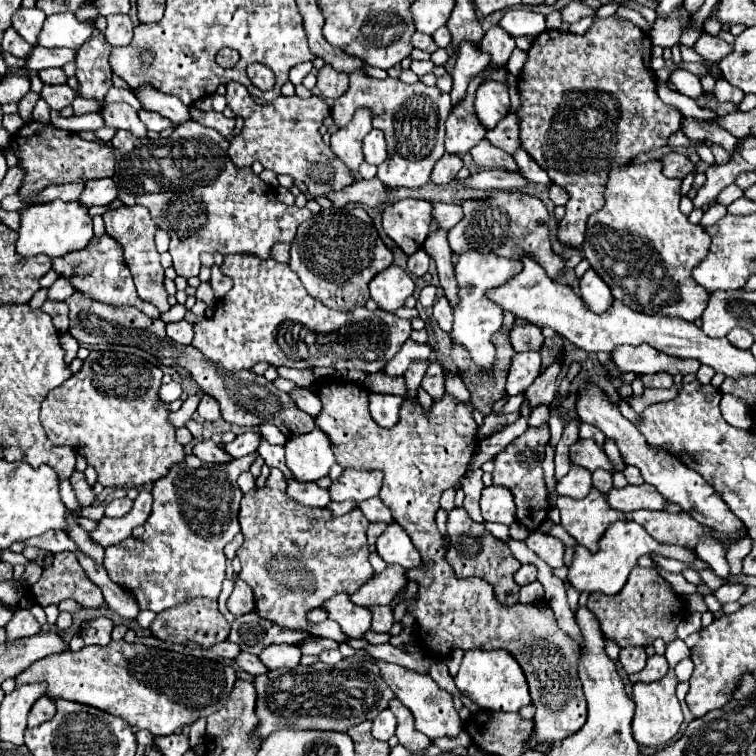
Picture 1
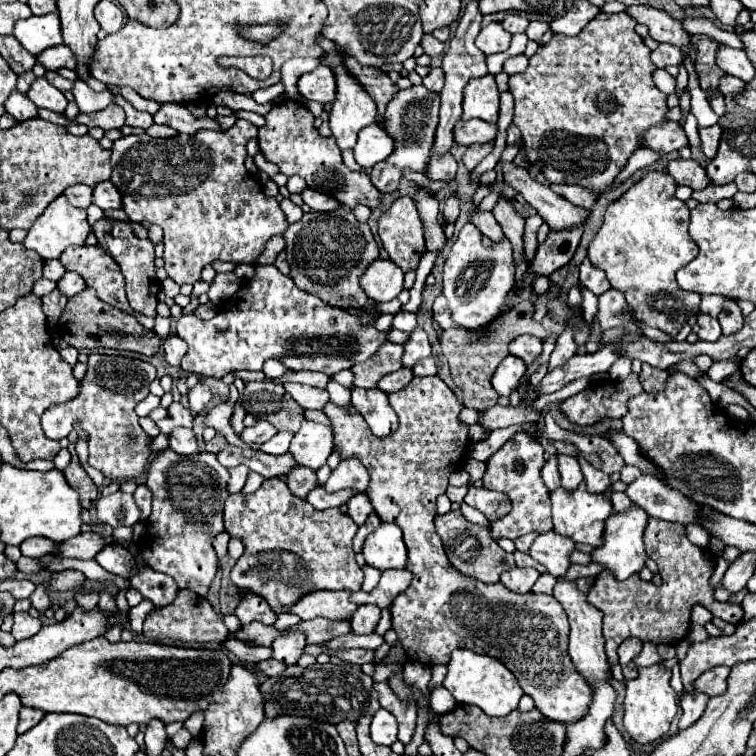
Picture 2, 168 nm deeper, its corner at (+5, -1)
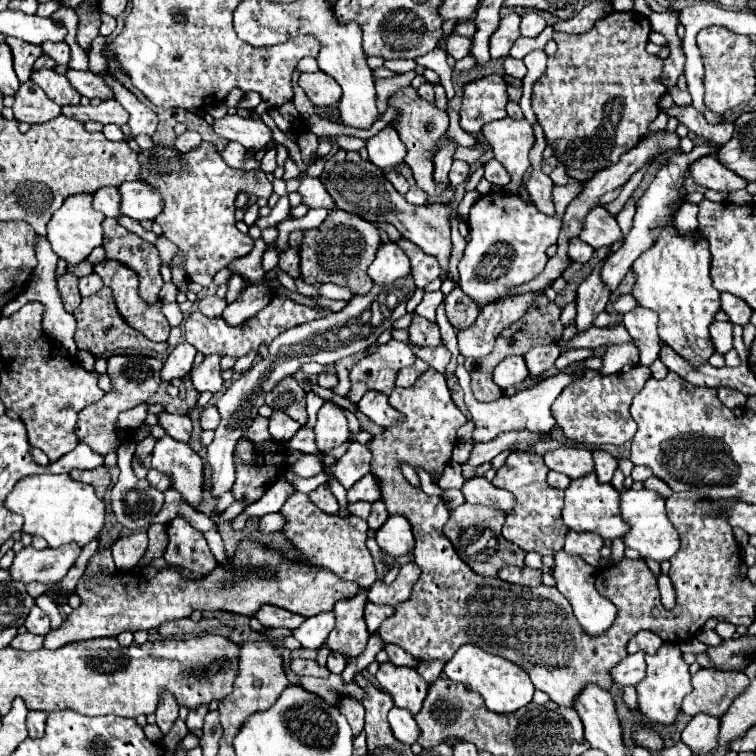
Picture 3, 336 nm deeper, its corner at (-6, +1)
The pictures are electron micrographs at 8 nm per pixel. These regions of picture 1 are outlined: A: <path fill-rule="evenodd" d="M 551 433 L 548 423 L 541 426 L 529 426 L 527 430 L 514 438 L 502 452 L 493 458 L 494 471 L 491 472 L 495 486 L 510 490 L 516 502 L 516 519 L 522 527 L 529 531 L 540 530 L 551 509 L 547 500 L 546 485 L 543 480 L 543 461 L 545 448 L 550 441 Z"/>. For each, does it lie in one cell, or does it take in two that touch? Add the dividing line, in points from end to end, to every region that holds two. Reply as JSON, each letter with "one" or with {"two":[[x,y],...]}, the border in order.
{"A":"one"}

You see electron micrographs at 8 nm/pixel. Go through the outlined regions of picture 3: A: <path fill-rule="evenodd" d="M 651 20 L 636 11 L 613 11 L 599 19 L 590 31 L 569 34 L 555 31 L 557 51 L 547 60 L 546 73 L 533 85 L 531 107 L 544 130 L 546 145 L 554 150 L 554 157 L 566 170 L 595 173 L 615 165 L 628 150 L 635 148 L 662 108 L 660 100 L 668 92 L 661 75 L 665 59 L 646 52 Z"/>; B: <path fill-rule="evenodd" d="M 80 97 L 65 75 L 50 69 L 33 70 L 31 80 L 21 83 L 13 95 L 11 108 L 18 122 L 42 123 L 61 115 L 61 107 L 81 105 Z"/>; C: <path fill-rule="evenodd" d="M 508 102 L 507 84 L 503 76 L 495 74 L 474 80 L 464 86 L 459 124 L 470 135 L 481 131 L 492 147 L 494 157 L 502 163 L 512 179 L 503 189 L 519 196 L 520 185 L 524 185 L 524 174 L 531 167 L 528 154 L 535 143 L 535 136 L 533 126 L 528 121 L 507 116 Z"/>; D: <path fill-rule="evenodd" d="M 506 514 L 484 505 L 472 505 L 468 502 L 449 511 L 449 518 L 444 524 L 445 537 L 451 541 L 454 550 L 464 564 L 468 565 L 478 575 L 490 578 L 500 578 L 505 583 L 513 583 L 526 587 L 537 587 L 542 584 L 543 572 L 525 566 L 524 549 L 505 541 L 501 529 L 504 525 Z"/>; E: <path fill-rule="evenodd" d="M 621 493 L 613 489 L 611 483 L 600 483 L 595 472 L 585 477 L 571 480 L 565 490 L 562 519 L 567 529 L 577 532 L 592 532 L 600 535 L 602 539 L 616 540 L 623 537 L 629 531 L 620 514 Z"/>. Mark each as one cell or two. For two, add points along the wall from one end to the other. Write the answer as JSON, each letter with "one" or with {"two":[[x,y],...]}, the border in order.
{"A":"one","B":{"two":[[30,80],[45,94],[60,108]]},"C":{"two":[[506,115],[504,118],[487,122],[481,130]]},"D":{"two":[[524,566],[508,565],[497,574],[498,577]]},"E":"one"}

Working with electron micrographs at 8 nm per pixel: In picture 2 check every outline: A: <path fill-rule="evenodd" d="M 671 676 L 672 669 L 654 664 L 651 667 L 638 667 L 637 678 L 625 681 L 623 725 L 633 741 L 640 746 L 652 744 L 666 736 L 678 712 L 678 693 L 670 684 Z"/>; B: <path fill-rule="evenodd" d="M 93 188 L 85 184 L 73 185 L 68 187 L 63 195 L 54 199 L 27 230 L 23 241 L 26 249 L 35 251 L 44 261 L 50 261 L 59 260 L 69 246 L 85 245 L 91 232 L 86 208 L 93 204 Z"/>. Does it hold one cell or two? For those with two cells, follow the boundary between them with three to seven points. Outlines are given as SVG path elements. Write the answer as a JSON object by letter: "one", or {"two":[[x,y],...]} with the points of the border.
{"A":"one","B":{"two":[[64,194],[71,204],[85,208]]}}

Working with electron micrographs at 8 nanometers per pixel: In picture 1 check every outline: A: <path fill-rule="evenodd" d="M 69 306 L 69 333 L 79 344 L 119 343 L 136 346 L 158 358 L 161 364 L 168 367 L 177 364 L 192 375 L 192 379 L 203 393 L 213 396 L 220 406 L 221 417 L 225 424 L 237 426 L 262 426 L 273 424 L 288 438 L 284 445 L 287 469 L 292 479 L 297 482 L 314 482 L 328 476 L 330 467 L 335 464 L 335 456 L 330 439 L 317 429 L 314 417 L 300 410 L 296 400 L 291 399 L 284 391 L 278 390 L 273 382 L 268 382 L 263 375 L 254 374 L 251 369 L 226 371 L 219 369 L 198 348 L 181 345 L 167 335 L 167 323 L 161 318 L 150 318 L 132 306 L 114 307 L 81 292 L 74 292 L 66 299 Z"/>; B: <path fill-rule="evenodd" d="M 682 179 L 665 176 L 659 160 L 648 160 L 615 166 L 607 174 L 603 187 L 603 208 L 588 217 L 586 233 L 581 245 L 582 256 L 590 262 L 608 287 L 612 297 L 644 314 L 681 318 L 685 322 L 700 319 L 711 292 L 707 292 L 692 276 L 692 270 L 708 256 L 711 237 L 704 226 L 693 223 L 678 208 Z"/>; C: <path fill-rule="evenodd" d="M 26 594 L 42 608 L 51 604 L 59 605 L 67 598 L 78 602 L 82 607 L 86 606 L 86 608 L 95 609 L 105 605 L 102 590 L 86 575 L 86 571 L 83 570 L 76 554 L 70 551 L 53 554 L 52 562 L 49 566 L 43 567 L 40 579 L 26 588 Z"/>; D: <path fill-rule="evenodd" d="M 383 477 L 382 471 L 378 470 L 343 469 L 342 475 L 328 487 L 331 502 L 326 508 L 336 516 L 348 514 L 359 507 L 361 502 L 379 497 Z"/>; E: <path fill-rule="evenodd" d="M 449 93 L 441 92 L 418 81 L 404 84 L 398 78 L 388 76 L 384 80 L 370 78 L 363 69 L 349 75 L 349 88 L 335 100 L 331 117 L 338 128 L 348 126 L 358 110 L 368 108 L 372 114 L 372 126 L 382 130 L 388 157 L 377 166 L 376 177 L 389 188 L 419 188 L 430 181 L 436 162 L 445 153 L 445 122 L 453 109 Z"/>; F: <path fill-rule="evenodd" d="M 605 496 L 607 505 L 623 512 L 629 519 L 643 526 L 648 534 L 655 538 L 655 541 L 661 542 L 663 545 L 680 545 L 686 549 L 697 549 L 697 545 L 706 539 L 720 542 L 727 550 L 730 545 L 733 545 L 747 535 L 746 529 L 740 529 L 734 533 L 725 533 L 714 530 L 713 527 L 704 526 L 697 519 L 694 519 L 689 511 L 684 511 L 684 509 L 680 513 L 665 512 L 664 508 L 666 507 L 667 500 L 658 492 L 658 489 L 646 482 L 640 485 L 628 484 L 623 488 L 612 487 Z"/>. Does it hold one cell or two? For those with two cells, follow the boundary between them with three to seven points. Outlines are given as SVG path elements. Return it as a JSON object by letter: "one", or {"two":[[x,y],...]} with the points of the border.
{"A":{"two":[[316,428],[314,427],[308,433],[294,435],[288,439]]},"B":"one","C":"one","D":{"two":[[331,501],[351,499],[358,506]]},"E":"one","F":{"two":[[663,509],[635,509],[628,516]]}}

